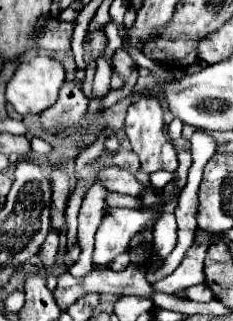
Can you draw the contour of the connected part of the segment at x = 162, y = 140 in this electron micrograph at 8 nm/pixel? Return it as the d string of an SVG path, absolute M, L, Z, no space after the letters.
M141 95L137 99L137 103L129 107L127 119L125 119L125 131L127 131L127 137L133 145L133 151L141 159L141 171L145 171L145 173L155 173L155 171L161 171L161 169L171 171L171 173L175 171L177 153L175 153L175 147L171 145L171 141L167 139L163 127L165 127L163 107L159 105L159 101L155 97Z

